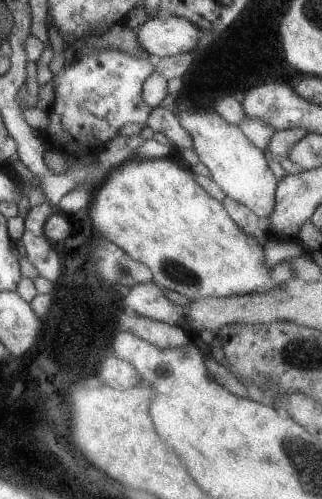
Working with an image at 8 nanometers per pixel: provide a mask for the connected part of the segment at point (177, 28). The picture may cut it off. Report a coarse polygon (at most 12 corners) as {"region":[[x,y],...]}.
{"region":[[155,17],[139,27],[142,50],[161,59],[195,49],[187,18]]}

